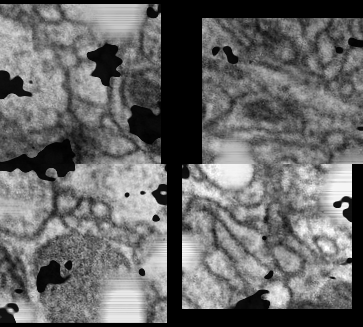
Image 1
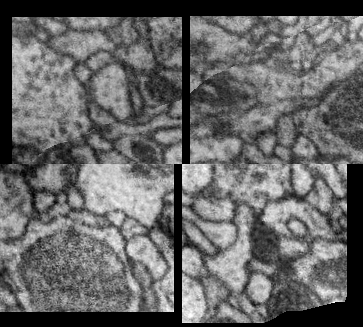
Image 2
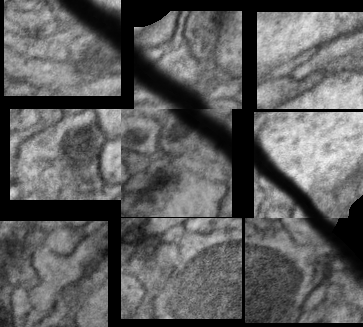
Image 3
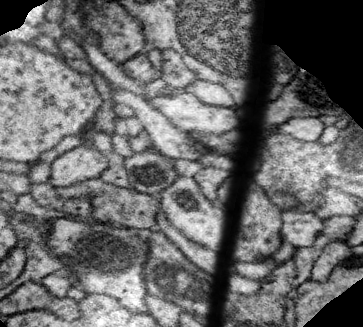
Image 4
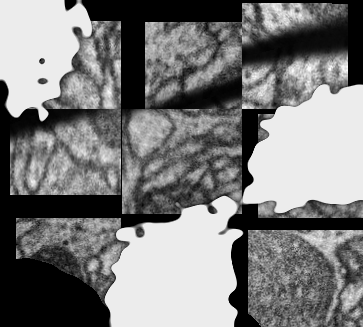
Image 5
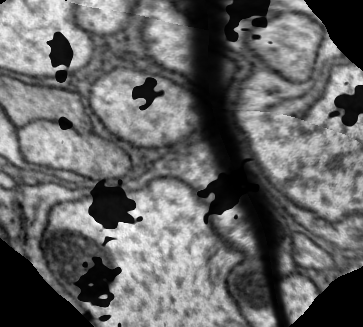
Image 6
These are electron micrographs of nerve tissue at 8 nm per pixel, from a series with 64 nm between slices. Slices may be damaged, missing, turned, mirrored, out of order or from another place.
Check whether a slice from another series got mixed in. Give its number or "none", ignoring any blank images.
6

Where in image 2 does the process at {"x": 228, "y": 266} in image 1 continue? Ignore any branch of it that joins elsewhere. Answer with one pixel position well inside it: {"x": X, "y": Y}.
{"x": 188, "y": 261}

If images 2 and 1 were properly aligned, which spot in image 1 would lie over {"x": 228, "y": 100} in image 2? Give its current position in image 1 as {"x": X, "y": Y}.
{"x": 290, "y": 121}

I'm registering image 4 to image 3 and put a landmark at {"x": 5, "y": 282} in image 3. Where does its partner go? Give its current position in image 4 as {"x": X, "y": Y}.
{"x": 313, "y": 167}

